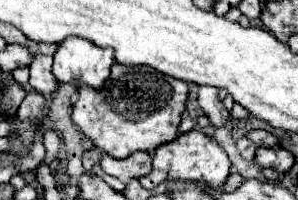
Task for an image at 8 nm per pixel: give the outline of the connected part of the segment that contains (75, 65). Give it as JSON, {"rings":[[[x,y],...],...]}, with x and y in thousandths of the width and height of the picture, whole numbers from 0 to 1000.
{"rings":[[[238,180],[198,220],[198,250],[178,280],[178,380],[198,410],[339,450],[346,410],[366,390],[379,310],[372,240],[339,240],[312,210]]]}

